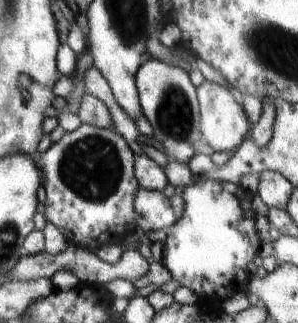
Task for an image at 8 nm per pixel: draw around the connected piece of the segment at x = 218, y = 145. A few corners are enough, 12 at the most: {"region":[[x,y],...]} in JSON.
{"region":[[221,85],[197,89],[200,133],[209,148],[235,152],[251,129]]}

